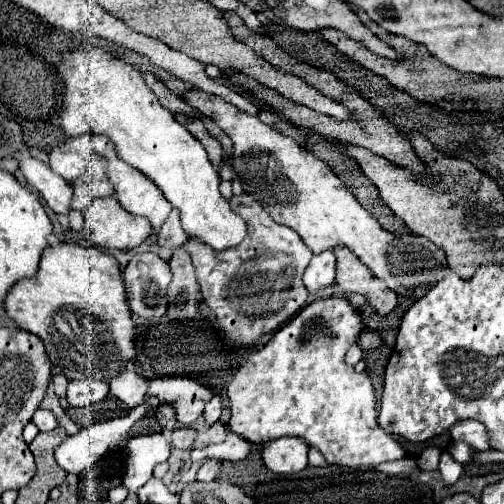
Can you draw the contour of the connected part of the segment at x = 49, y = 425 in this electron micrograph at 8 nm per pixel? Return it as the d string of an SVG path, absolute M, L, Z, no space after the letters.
M36 410L34 416L32 416L32 422L36 424L36 428L40 432L50 432L50 430L54 430L58 426L56 416L50 410Z

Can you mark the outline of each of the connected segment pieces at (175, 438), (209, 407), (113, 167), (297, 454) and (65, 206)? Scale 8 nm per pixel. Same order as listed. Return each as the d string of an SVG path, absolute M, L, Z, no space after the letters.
M176 428L172 432L172 444L176 448L192 448L194 436L196 436L196 432L192 428Z
M214 396L204 408L204 420L208 424L214 424L214 418L218 420L220 414L222 414L222 400L220 400L220 396Z
M92 136L92 150L102 156L104 160L108 160L106 166L106 174L110 178L110 182L114 184L114 196L116 200L130 212L130 214L140 214L146 216L154 228L160 228L164 224L164 220L168 218L172 204L164 198L164 194L160 194L160 188L156 184L152 184L148 178L144 178L144 174L140 174L138 170L134 170L132 166L128 166L124 160L120 160L114 152L112 142L108 142L108 138L104 136Z
M278 438L264 444L264 464L278 474L300 472L308 464L308 444L300 438Z
M26 150L14 152L12 158L18 160L20 172L24 174L26 182L42 194L42 198L46 200L46 204L56 214L58 212L62 212L62 214L68 214L70 212L72 186L64 178L60 178L58 174L54 174L46 162L36 160Z

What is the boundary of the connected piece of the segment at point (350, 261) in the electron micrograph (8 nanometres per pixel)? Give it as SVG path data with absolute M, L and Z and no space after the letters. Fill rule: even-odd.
M338 246L334 254L338 258L338 288L342 292L362 294L366 302L376 310L376 314L388 316L398 304L398 296L382 280L374 278L372 272L350 250Z

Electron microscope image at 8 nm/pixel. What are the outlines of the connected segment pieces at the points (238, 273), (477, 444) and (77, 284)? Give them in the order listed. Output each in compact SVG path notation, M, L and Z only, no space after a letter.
M240 194L240 196L232 196L230 202L232 202L232 210L238 216L242 216L248 224L248 234L238 246L224 250L224 252L214 252L212 248L208 248L196 240L188 240L184 246L192 256L204 302L216 314L220 330L226 334L226 338L232 344L248 348L262 334L270 334L270 332L278 330L278 326L286 324L286 320L290 320L292 316L296 316L304 308L306 298L308 298L308 290L302 284L302 274L310 264L312 252L308 250L308 246L304 246L304 242L300 240L300 236L294 230L290 230L288 226L276 224L270 218L270 214L260 206L260 202L256 202L254 196Z
M460 420L460 422L456 422L454 426L450 426L450 436L452 436L452 440L468 442L470 446L474 446L480 452L490 448L484 424L476 422L476 420Z
M60 244L44 250L36 278L20 280L4 300L8 316L26 332L36 334L44 346L50 362L60 368L68 380L104 380L110 382L136 358L136 326L130 316L120 264L114 256L98 248L84 248L78 244Z

